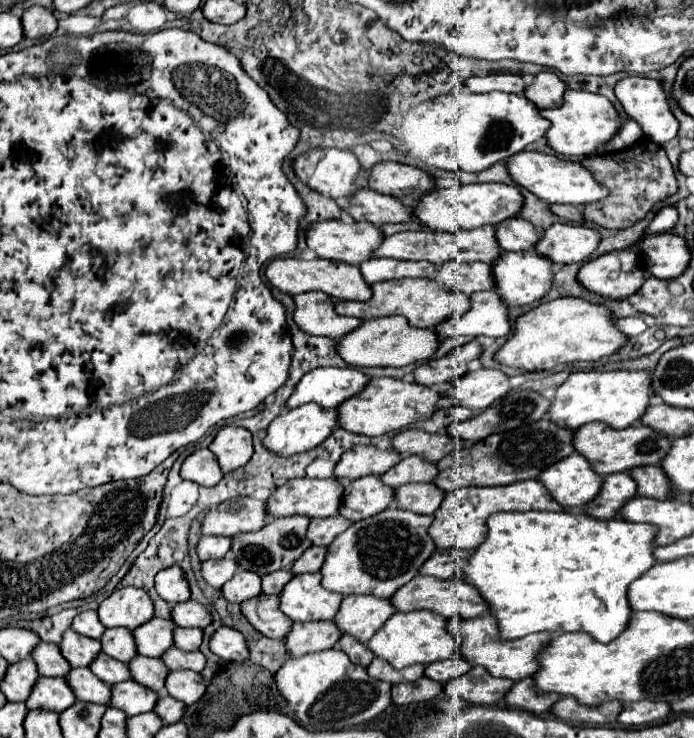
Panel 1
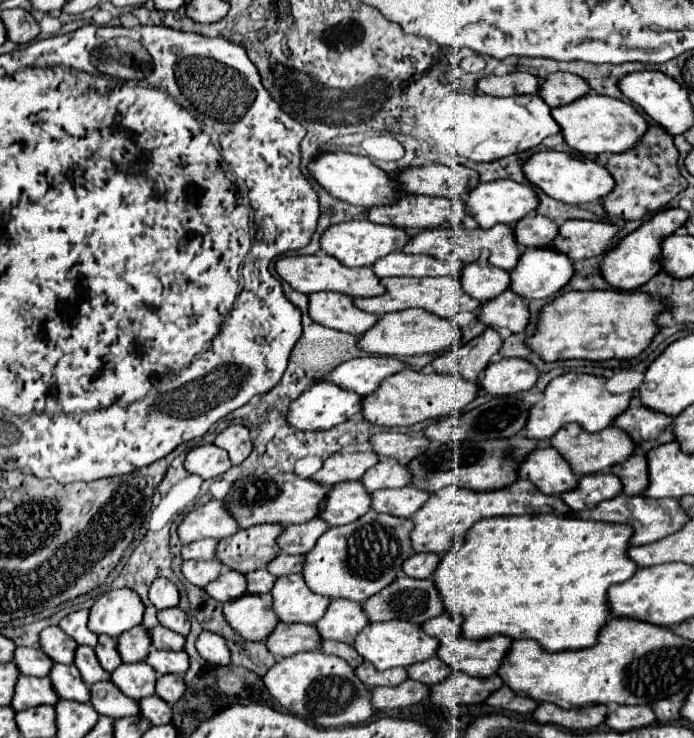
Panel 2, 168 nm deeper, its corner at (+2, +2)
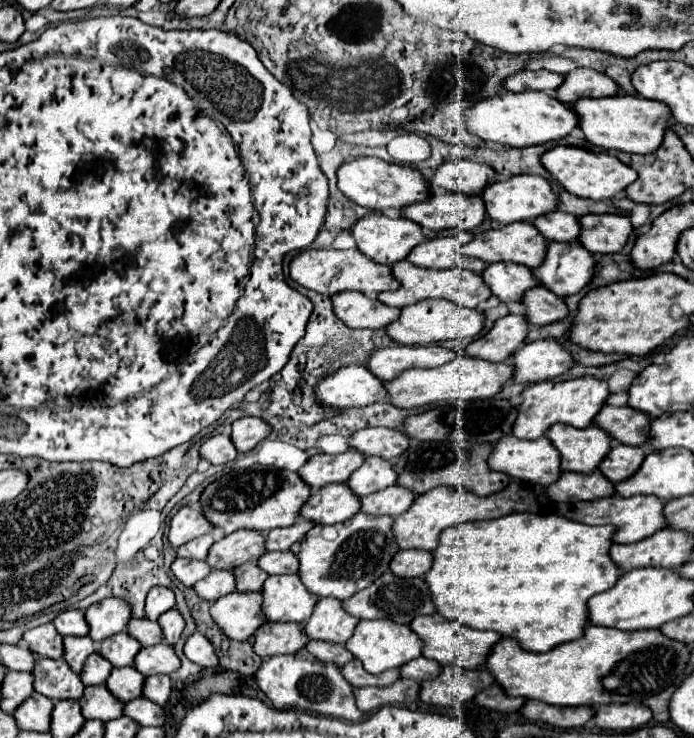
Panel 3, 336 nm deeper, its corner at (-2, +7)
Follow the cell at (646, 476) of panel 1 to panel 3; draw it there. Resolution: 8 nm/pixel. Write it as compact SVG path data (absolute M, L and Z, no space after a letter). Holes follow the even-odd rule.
M618 444L602 460L600 470L602 470L602 474L606 474L606 478L610 478L614 484L618 484L618 482L624 482L630 476L634 476L638 472L638 468L642 466L644 458L646 458L644 448Z

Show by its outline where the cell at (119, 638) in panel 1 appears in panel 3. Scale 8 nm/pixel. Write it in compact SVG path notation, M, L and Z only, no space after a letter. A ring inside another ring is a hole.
M94 652L94 654L86 660L86 666L84 666L80 678L82 678L82 682L84 682L86 686L90 686L90 684L102 684L102 682L106 682L106 678L110 676L110 670L112 670L112 664L110 664L102 654Z

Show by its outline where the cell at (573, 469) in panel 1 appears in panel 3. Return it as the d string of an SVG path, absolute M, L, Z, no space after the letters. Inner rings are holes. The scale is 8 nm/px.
M506 436L494 446L494 452L490 454L488 464L492 470L506 472L508 476L512 476L516 480L522 480L528 484L540 484L540 486L554 484L562 474L560 452L548 442L546 436L542 436L538 440L520 440L516 436Z

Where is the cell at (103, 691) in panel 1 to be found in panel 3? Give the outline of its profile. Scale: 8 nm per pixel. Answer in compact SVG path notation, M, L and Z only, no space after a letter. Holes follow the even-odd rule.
M40 658L32 670L36 692L52 700L80 700L84 684L78 674L74 674L68 662Z

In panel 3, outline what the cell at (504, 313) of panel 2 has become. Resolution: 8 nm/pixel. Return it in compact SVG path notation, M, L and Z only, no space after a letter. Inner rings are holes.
M542 286L526 290L522 304L526 308L524 318L534 326L552 324L556 320L562 320L568 314L564 300Z

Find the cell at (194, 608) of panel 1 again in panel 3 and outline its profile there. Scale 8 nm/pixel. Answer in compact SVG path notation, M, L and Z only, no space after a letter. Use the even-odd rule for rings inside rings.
M172 608L172 610L164 612L164 614L160 614L158 624L160 624L160 626L162 626L162 630L164 630L166 642L168 642L168 644L172 644L172 646L180 640L182 630L186 628L186 620L182 618L182 614L180 614L176 608Z

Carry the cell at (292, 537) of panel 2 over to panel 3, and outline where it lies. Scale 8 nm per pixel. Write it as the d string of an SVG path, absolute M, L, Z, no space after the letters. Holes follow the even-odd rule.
M300 518L294 526L288 526L288 528L274 528L266 534L266 548L272 552L272 550L290 550L290 546L294 542L300 542L308 532L310 528L316 526L316 522L310 522L310 520L304 520Z

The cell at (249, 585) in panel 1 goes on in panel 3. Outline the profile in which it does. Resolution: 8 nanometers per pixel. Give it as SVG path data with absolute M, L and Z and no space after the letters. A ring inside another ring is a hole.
M212 570L202 582L194 584L194 590L200 598L214 602L236 590L236 576L230 570Z

